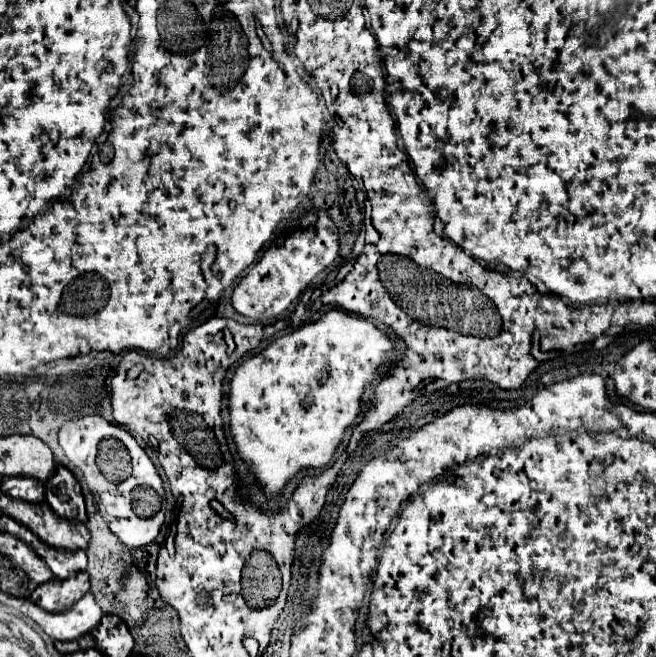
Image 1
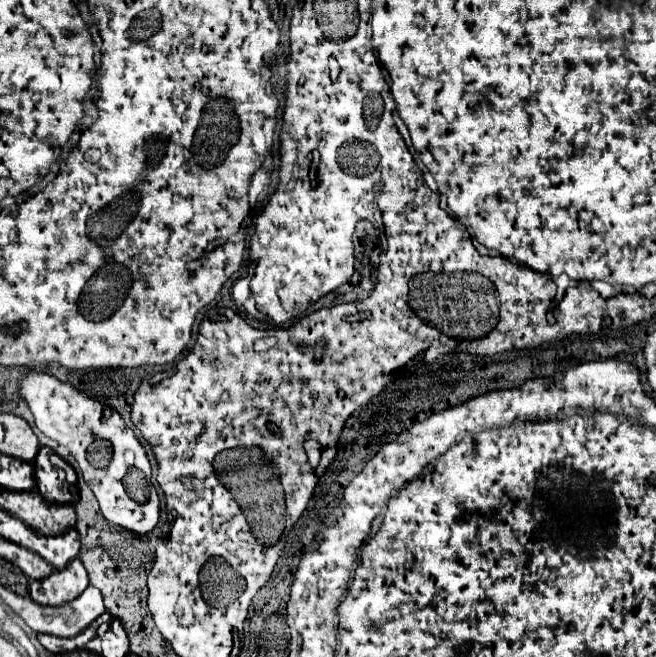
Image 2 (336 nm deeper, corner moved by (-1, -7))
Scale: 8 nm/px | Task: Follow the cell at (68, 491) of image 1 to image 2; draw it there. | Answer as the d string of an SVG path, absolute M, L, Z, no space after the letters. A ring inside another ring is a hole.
M41 448L39 456L35 458L35 480L39 482L37 490L45 500L49 500L49 502L61 500L55 504L63 504L63 500L67 500L69 504L75 504L77 492L75 492L75 496L73 496L73 492L67 492L69 488L73 488L75 476L77 476L75 470L63 458L59 458L49 448Z

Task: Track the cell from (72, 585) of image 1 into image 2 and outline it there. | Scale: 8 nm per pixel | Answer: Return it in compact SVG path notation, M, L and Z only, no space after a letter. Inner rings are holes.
M75 558L63 570L55 570L51 576L31 582L29 594L33 602L39 602L43 606L61 606L75 600L87 586L87 572L81 560Z

